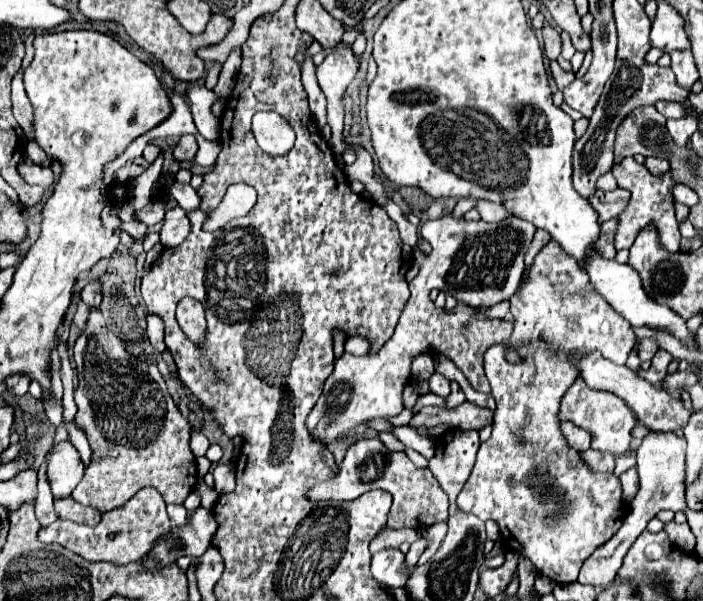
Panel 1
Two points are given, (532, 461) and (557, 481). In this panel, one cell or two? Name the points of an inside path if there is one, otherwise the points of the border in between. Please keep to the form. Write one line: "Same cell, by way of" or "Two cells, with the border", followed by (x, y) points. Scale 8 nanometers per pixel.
Same cell, by way of (539, 476)

